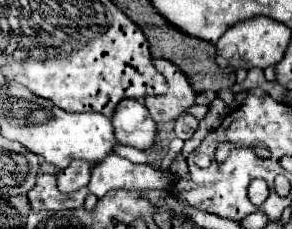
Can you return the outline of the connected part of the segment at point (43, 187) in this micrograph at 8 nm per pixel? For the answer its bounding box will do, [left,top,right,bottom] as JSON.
[28,175,88,211]

